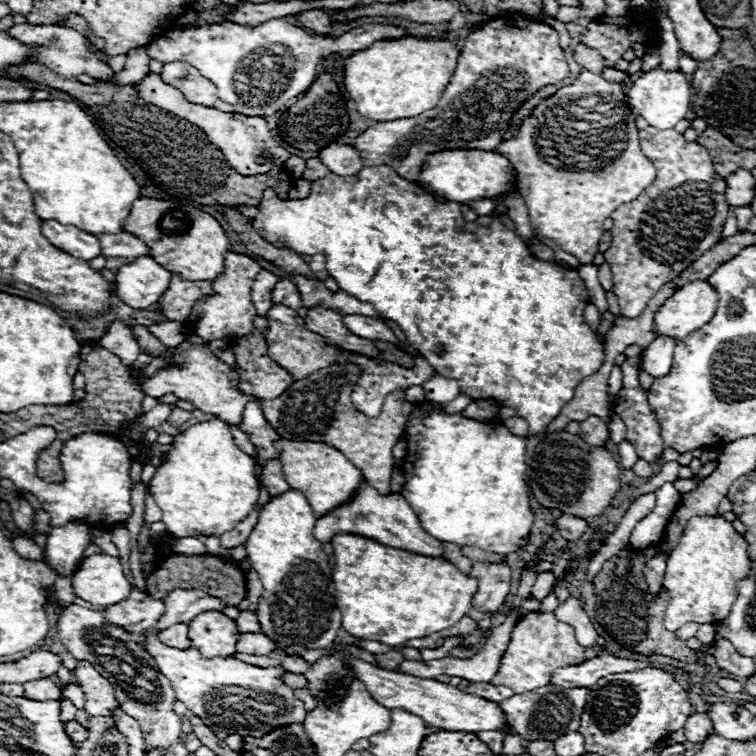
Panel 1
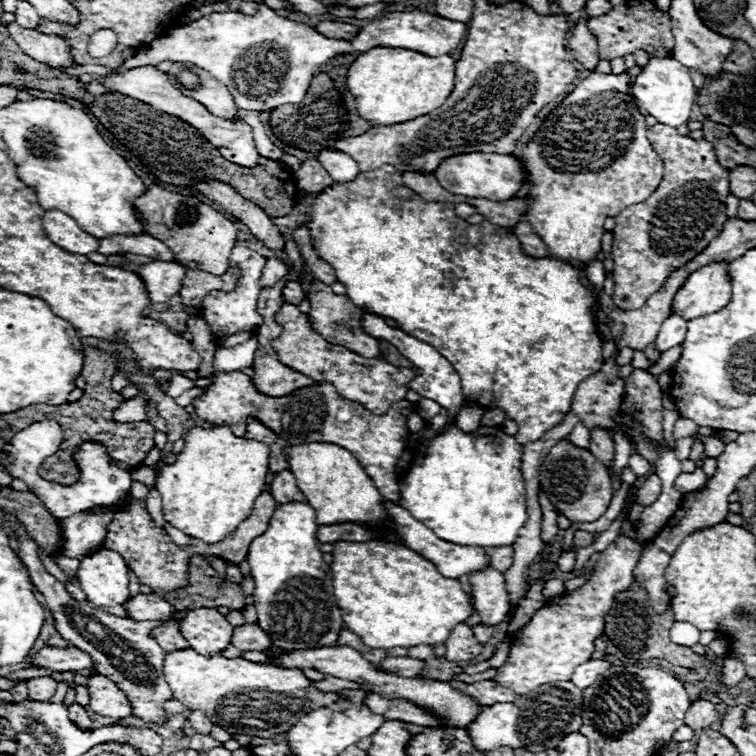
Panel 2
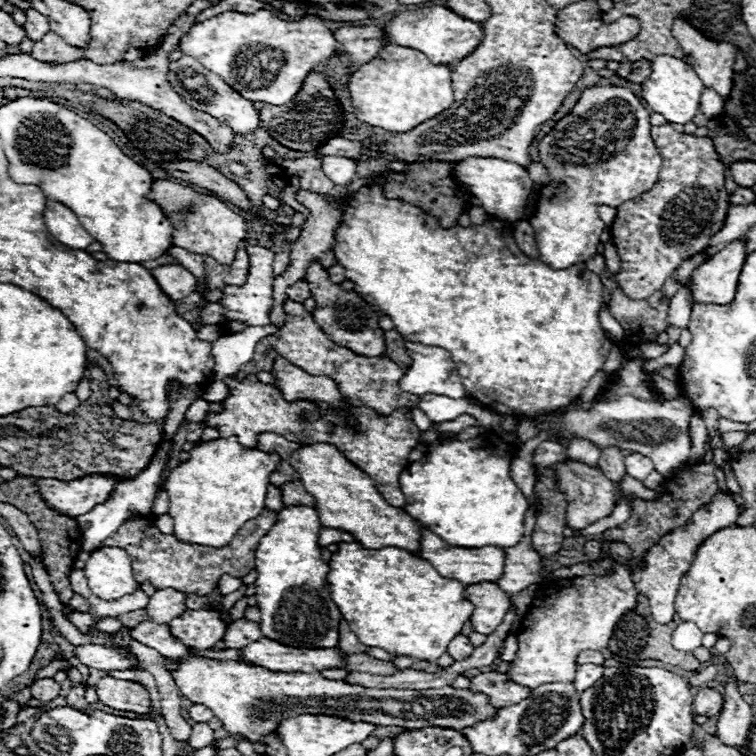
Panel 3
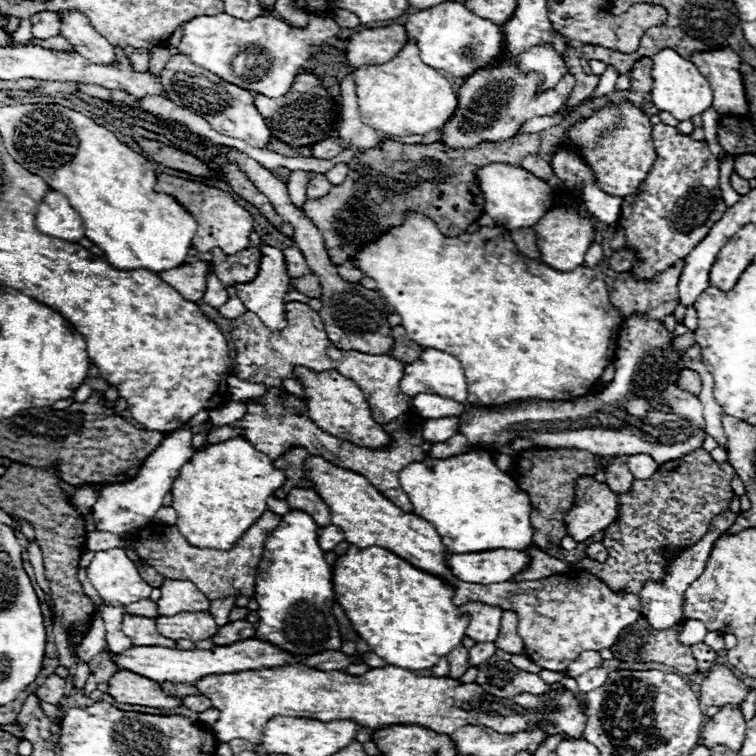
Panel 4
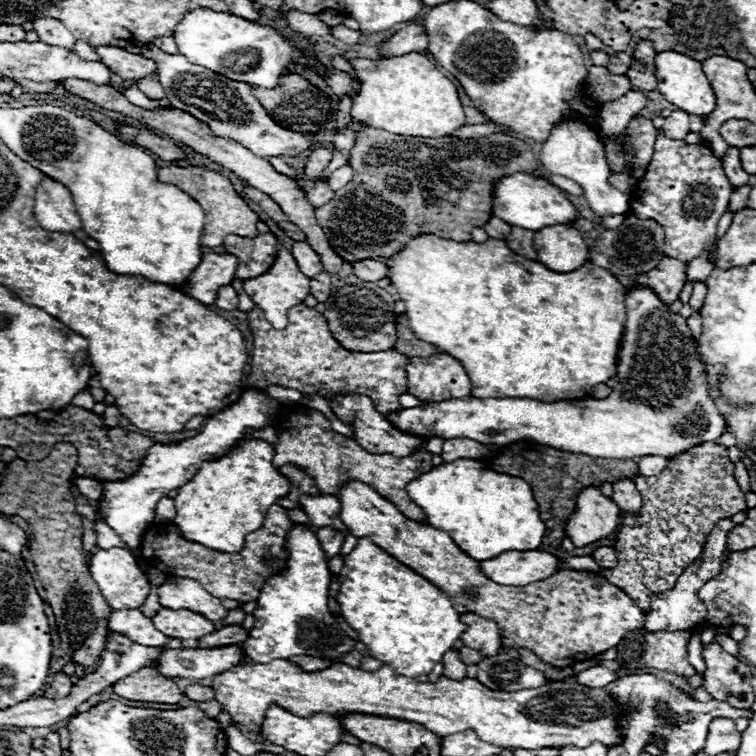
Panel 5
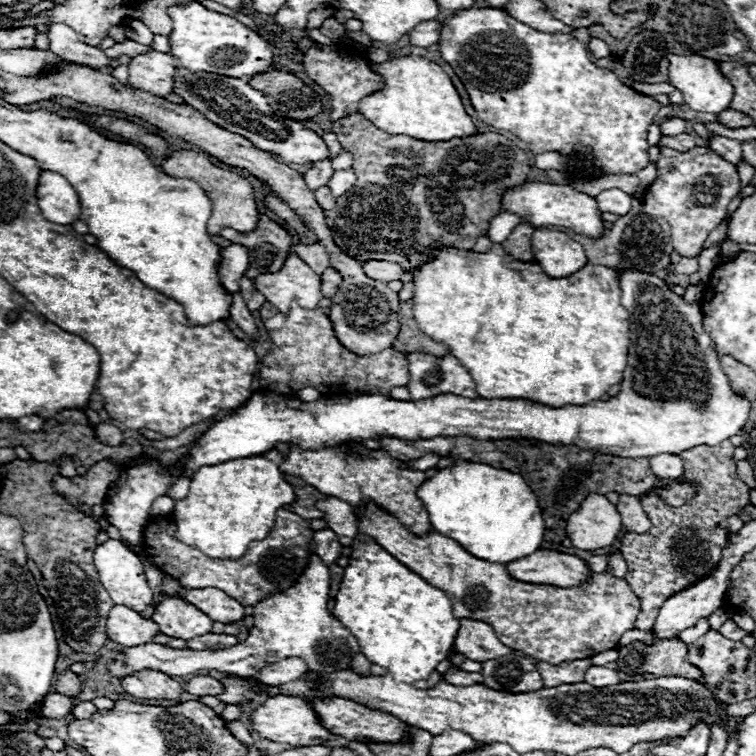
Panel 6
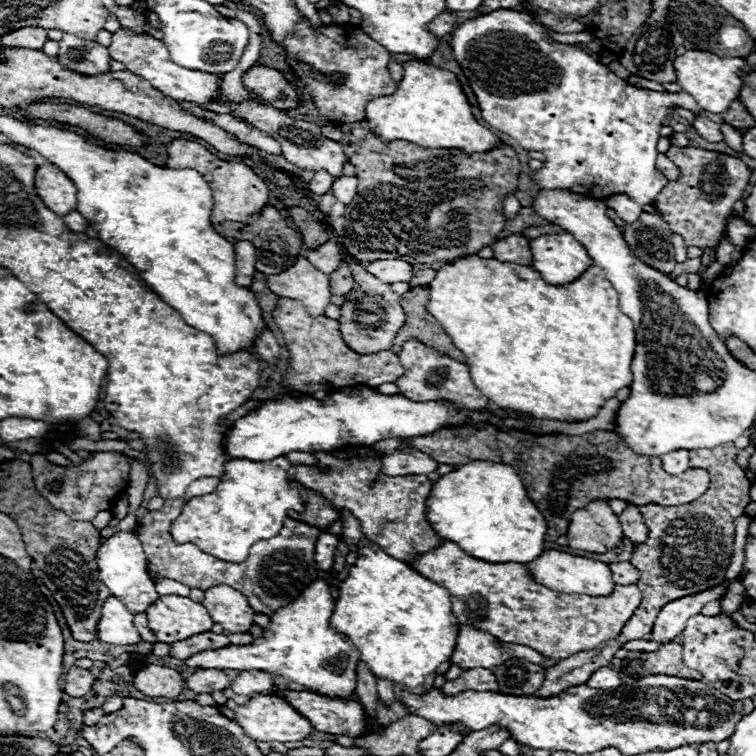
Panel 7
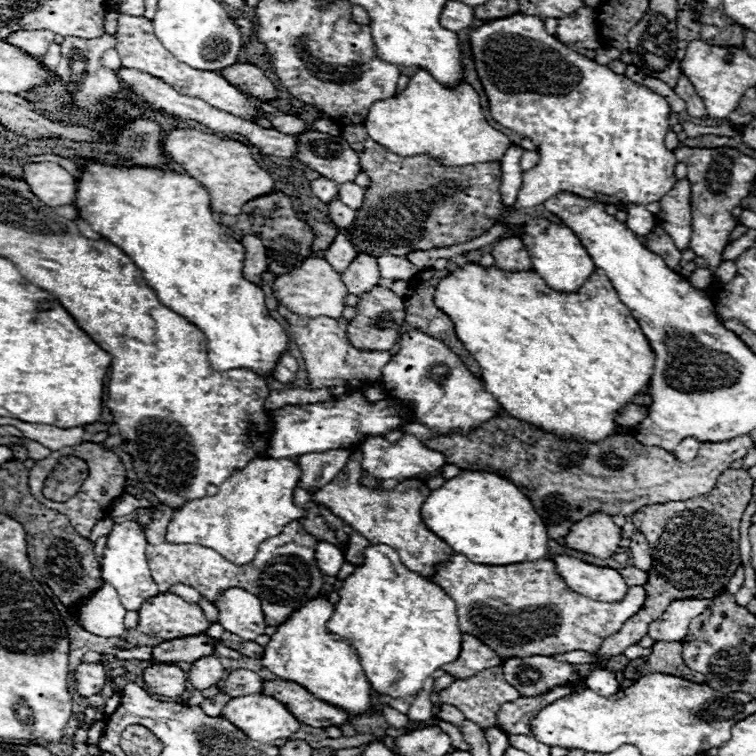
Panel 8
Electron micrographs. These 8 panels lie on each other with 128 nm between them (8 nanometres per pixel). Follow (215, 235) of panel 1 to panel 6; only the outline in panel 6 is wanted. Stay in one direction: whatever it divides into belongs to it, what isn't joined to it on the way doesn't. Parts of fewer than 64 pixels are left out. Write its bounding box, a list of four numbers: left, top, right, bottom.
[162,150,260,234]

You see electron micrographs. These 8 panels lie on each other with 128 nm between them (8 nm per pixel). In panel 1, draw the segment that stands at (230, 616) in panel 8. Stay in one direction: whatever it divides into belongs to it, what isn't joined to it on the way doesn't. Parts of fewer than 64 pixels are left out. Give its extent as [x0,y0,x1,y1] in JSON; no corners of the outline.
[104,588,164,640]

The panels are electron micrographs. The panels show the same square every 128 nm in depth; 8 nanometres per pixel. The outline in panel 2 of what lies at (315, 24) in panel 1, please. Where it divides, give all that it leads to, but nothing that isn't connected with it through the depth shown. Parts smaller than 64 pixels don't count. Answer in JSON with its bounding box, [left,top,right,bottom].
[316,20,358,40]

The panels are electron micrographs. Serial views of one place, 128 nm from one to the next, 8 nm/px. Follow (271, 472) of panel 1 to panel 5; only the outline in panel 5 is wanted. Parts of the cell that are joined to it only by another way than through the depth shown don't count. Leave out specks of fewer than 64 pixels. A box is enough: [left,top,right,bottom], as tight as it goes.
[300,496,350,536]

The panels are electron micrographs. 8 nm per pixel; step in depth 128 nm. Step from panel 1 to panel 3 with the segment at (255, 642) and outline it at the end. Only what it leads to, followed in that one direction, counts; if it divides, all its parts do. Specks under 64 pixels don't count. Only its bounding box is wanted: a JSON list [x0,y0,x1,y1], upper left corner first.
[222,618,262,648]

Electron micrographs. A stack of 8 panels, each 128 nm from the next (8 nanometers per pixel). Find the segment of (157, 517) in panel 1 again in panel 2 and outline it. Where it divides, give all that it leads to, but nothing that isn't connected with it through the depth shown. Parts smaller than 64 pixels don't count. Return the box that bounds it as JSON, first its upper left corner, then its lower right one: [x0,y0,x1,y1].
[131,466,156,489]

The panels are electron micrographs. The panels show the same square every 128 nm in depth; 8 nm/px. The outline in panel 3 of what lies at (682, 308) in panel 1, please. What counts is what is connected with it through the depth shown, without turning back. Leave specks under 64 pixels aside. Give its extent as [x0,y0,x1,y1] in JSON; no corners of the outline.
[692,238,748,304]

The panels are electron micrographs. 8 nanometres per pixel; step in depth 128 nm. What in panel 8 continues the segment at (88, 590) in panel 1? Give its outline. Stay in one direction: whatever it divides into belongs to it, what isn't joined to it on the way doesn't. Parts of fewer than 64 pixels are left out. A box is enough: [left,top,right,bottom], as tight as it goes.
[102,520,160,610]

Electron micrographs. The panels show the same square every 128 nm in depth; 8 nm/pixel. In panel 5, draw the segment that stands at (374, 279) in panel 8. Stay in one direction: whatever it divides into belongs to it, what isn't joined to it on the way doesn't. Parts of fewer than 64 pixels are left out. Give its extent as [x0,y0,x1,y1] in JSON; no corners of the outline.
[310,272,332,302]

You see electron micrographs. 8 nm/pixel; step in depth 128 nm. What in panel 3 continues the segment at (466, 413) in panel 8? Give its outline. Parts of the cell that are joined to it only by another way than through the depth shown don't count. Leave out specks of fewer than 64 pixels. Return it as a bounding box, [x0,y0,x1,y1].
[400,340,466,400]

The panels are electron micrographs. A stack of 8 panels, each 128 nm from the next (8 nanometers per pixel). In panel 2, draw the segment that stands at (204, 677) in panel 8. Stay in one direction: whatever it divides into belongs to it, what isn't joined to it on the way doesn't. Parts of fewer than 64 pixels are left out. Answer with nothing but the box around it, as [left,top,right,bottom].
[188,710,212,734]

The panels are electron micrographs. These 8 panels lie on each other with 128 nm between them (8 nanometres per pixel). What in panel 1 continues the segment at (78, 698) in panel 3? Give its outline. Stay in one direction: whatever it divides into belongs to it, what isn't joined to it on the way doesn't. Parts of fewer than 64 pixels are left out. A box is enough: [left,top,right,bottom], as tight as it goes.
[66,718,88,744]

